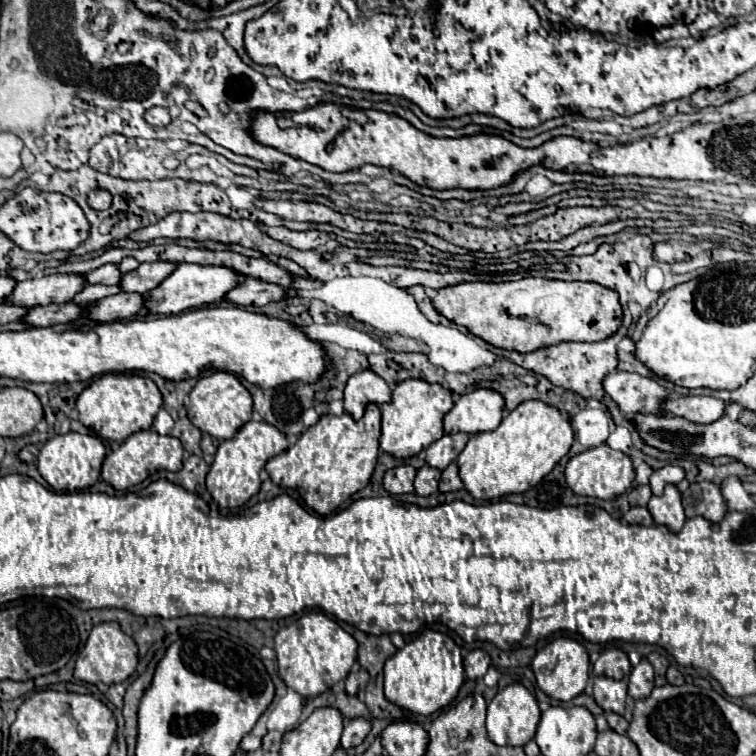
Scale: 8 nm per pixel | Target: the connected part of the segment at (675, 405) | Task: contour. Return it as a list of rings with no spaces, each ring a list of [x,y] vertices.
[[[668,397],[662,401],[662,409],[672,413],[672,415],[680,415],[686,417],[688,421],[694,423],[710,423],[716,421],[718,417],[722,417],[726,403],[718,401],[714,397]]]

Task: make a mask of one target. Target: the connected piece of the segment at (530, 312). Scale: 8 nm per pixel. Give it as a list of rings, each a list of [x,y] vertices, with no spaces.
[[[526,277],[510,283],[460,283],[438,289],[434,309],[476,337],[508,351],[530,353],[562,341],[602,341],[622,323],[618,295],[602,285]]]

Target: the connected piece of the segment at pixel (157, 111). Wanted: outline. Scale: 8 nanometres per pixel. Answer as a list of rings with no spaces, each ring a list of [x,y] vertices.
[[[152,107],[152,109],[148,109],[144,119],[148,123],[152,123],[152,125],[158,125],[158,127],[166,127],[172,121],[172,117],[170,117],[166,107]]]

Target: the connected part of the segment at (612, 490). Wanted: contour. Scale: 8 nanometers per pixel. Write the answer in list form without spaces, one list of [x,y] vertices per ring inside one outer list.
[[[606,443],[588,449],[576,457],[572,457],[566,463],[566,483],[576,495],[586,495],[586,497],[598,497],[598,499],[612,499],[622,495],[626,489],[630,489],[634,481],[634,467],[628,455],[622,451],[610,449]]]

